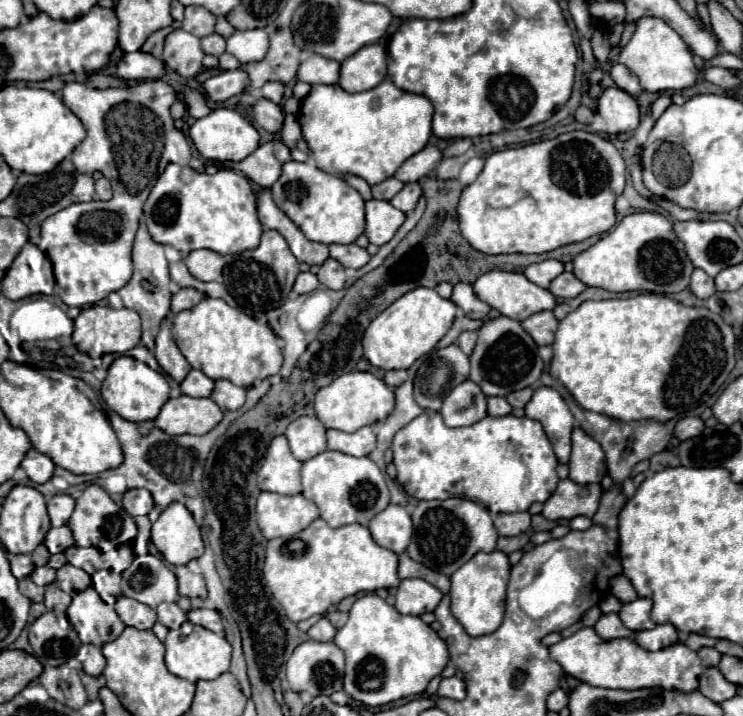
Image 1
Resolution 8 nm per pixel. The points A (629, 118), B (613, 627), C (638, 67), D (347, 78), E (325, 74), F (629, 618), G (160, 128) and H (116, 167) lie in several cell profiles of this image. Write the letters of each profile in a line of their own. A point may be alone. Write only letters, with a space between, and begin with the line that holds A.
A
B
C
D
E
F
G H

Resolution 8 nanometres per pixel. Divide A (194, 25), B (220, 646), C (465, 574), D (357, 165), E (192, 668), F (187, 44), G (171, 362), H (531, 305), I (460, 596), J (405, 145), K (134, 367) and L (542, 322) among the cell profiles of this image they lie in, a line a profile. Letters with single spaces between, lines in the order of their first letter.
A
B E
C I
D J
F
G
H
K
L

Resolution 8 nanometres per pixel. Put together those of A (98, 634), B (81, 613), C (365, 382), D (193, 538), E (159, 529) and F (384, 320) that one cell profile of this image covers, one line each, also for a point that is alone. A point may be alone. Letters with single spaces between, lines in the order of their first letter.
A B
C
D E
F

